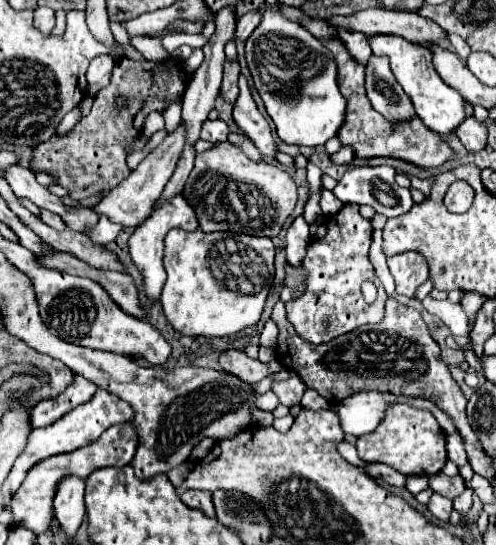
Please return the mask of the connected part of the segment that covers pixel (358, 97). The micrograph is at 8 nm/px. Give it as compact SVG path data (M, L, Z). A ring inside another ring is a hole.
M338 37L322 39L322 43L332 51L334 59L336 59L338 87L340 87L340 93L346 97L346 119L338 131L342 147L352 147L354 155L358 159L394 157L394 159L408 161L422 169L440 167L442 163L446 163L450 159L450 155L452 155L450 145L440 135L434 135L430 129L426 129L418 117L412 117L410 121L404 121L404 123L390 123L390 121L386 121L384 115L374 111L366 97L366 89L364 89L364 65L360 65L348 53L348 49L344 47L344 43ZM404 129L406 129L406 135L404 135Z

